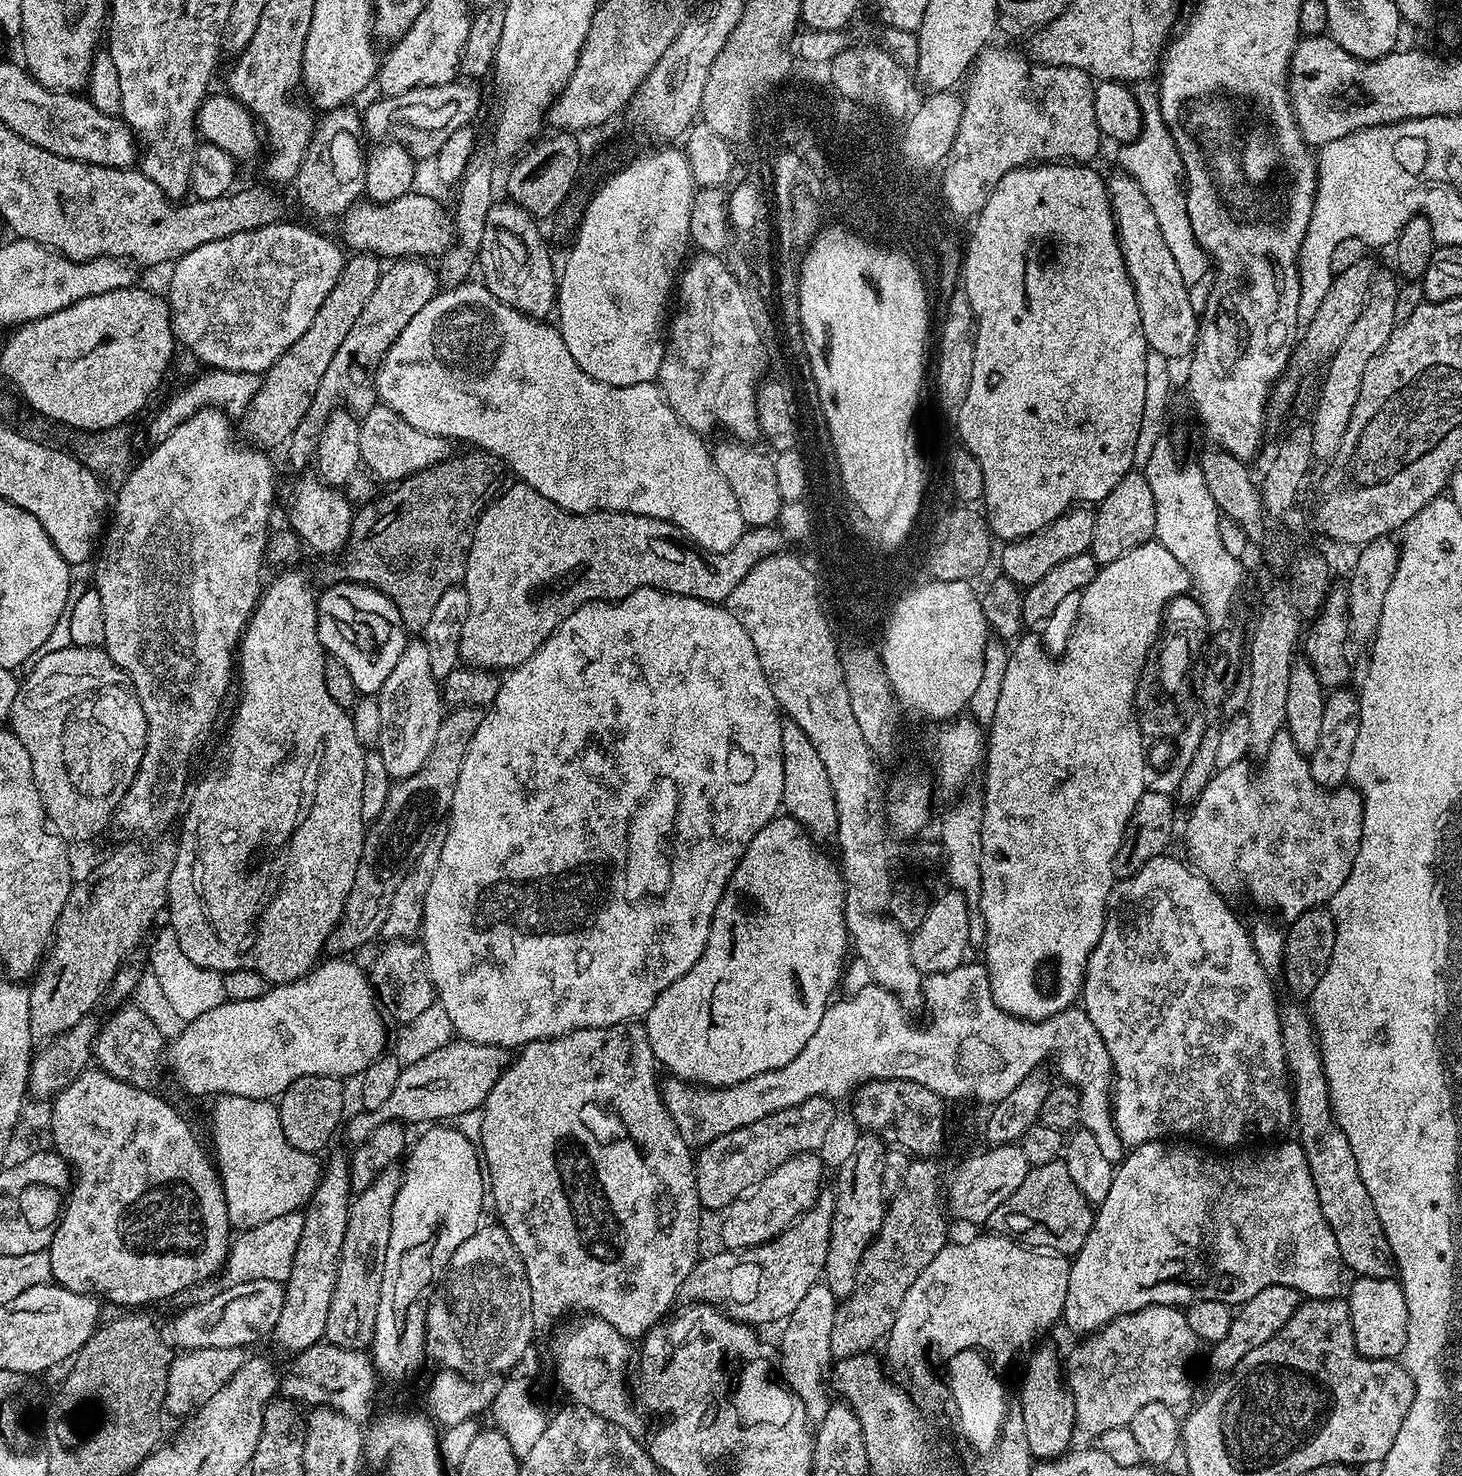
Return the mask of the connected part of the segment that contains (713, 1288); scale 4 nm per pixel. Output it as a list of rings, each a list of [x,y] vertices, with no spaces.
[[[821,1191],[816,1205],[806,1209],[785,1232],[779,1232],[773,1240],[767,1240],[753,1248],[739,1250],[719,1250],[713,1256],[705,1255],[696,1261],[694,1270],[686,1278],[680,1288],[680,1296],[688,1302],[710,1304],[719,1308],[724,1315],[740,1324],[761,1326],[760,1324],[776,1324],[787,1320],[790,1314],[806,1298],[806,1293],[815,1284],[821,1283],[822,1274],[826,1272],[826,1254],[830,1250],[830,1222],[834,1222],[834,1206],[836,1197],[831,1191]]]

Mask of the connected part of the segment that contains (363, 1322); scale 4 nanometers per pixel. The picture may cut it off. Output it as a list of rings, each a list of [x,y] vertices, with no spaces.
[[[393,1166],[382,1170],[366,1190],[355,1195],[348,1206],[348,1221],[346,1234],[342,1238],[340,1251],[340,1265],[334,1282],[334,1294],[330,1298],[330,1314],[326,1314],[326,1330],[324,1340],[337,1344],[340,1348],[349,1350],[364,1350],[372,1343],[374,1322],[378,1322],[378,1302],[382,1294],[382,1270],[386,1270],[386,1246],[390,1246],[390,1222],[392,1221],[392,1207],[394,1198],[398,1198],[398,1190],[402,1172],[399,1167]]]

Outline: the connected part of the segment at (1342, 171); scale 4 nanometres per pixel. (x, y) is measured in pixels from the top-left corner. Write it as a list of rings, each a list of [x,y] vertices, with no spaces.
[[[1427,116],[1402,120],[1397,124],[1360,128],[1354,134],[1346,134],[1342,138],[1334,138],[1319,145],[1314,156],[1316,197],[1304,241],[1300,244],[1297,325],[1307,326],[1314,318],[1314,314],[1318,314],[1318,306],[1322,306],[1322,298],[1326,298],[1326,290],[1330,290],[1332,285],[1330,256],[1340,239],[1360,238],[1367,246],[1391,245],[1410,217],[1421,214],[1428,216],[1434,200],[1444,196],[1442,192],[1444,178],[1442,172],[1438,170],[1438,154],[1444,154],[1444,130],[1446,130],[1446,116]]]

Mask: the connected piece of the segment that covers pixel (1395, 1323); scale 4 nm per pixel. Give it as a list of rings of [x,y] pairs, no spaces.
[[[1372,1277],[1353,1279],[1352,1289],[1346,1293],[1352,1333],[1356,1348],[1370,1360],[1391,1360],[1404,1351],[1408,1311],[1404,1290],[1395,1279],[1379,1280]]]

